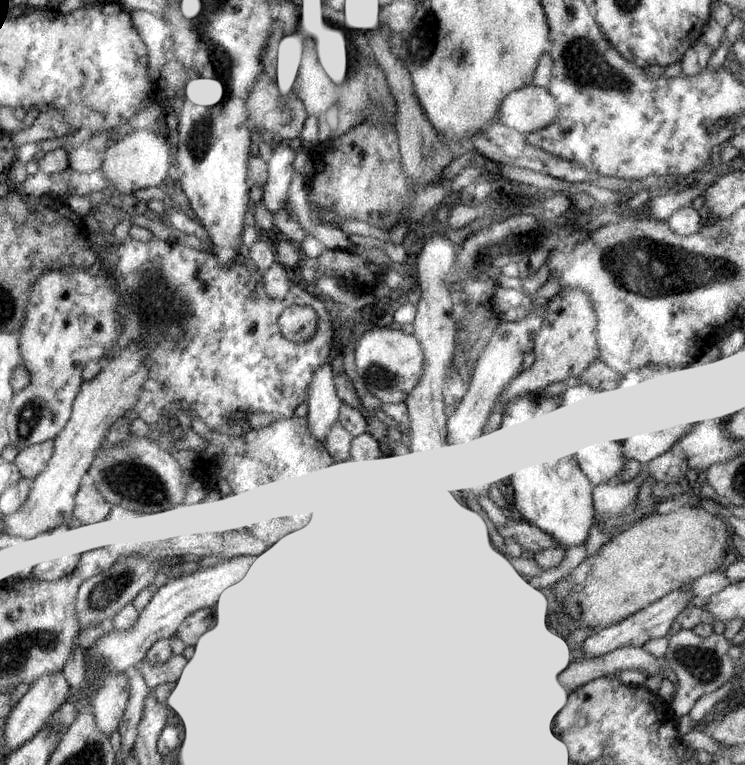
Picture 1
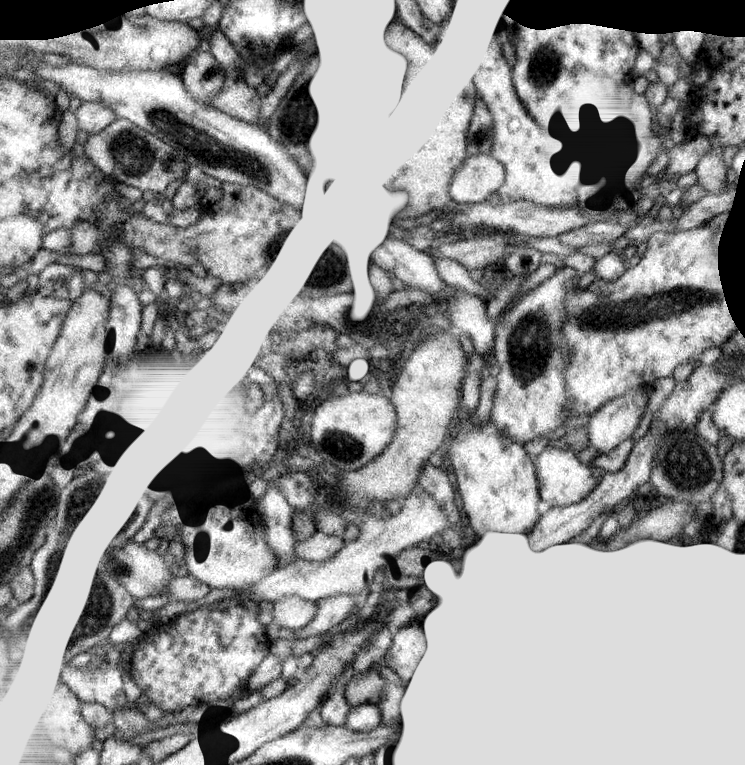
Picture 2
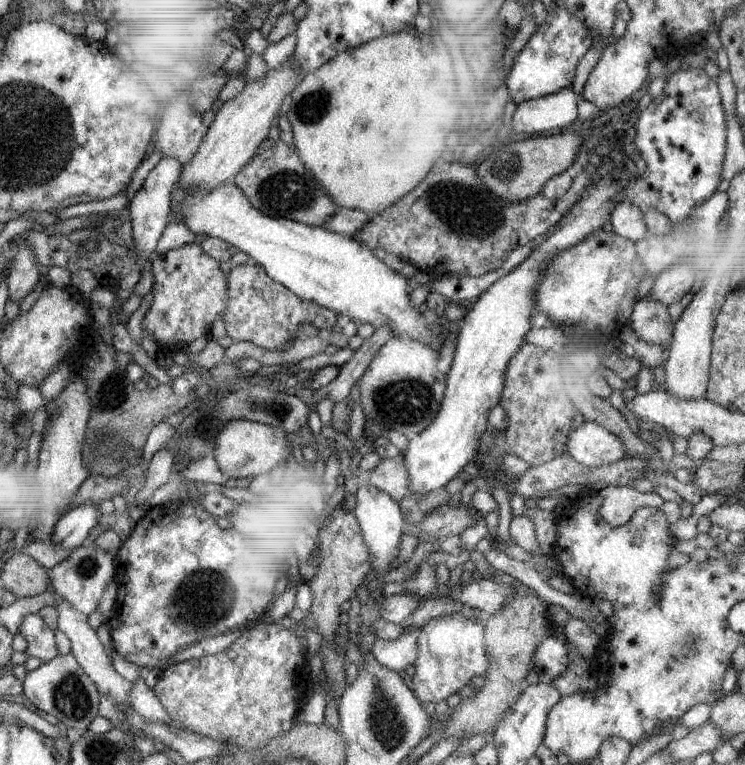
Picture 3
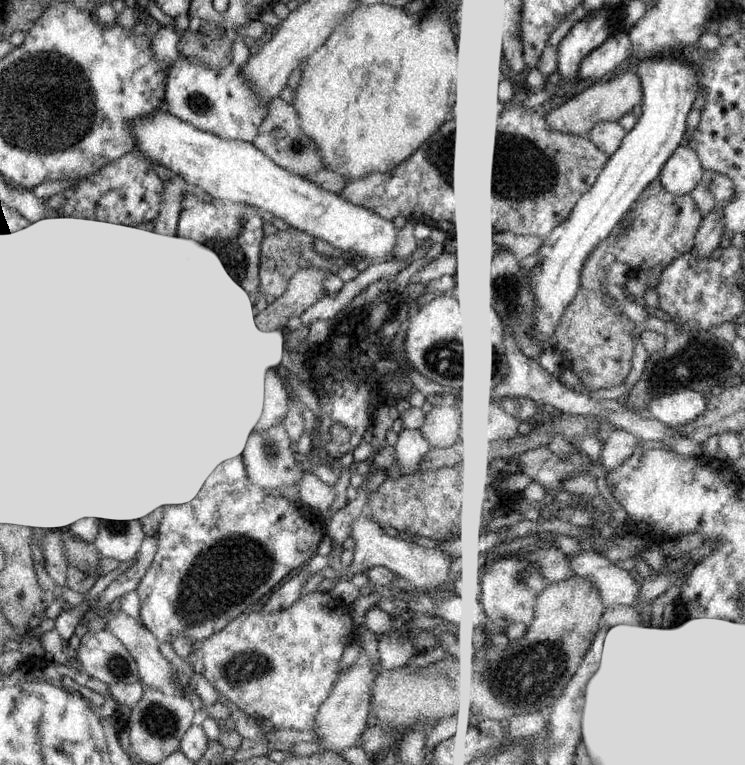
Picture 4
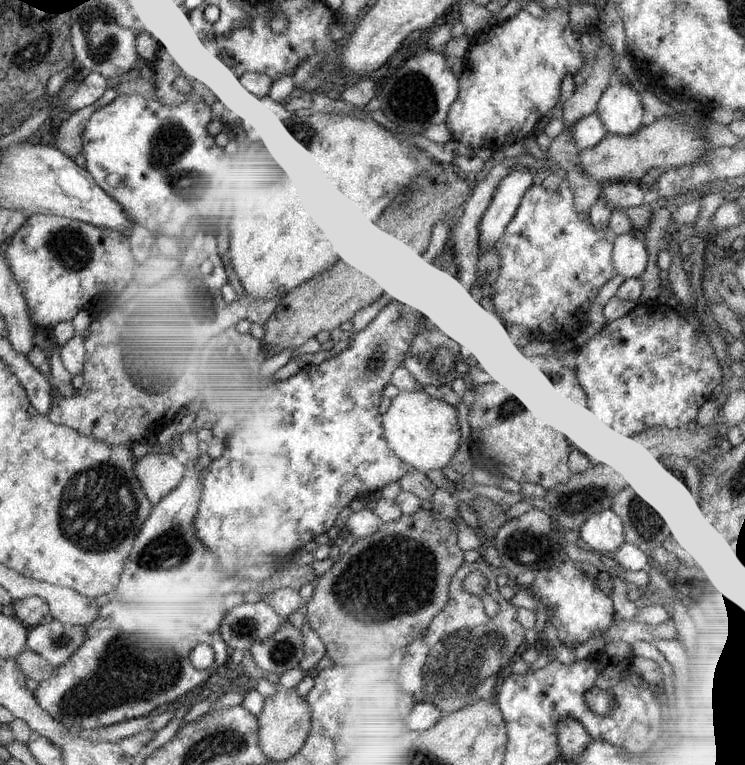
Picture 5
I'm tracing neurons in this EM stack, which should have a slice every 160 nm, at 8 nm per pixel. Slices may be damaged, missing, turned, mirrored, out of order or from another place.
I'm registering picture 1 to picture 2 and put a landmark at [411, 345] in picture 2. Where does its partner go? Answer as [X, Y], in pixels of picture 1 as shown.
[466, 289]

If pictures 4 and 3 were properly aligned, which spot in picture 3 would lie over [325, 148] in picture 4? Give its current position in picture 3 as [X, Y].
[307, 188]

